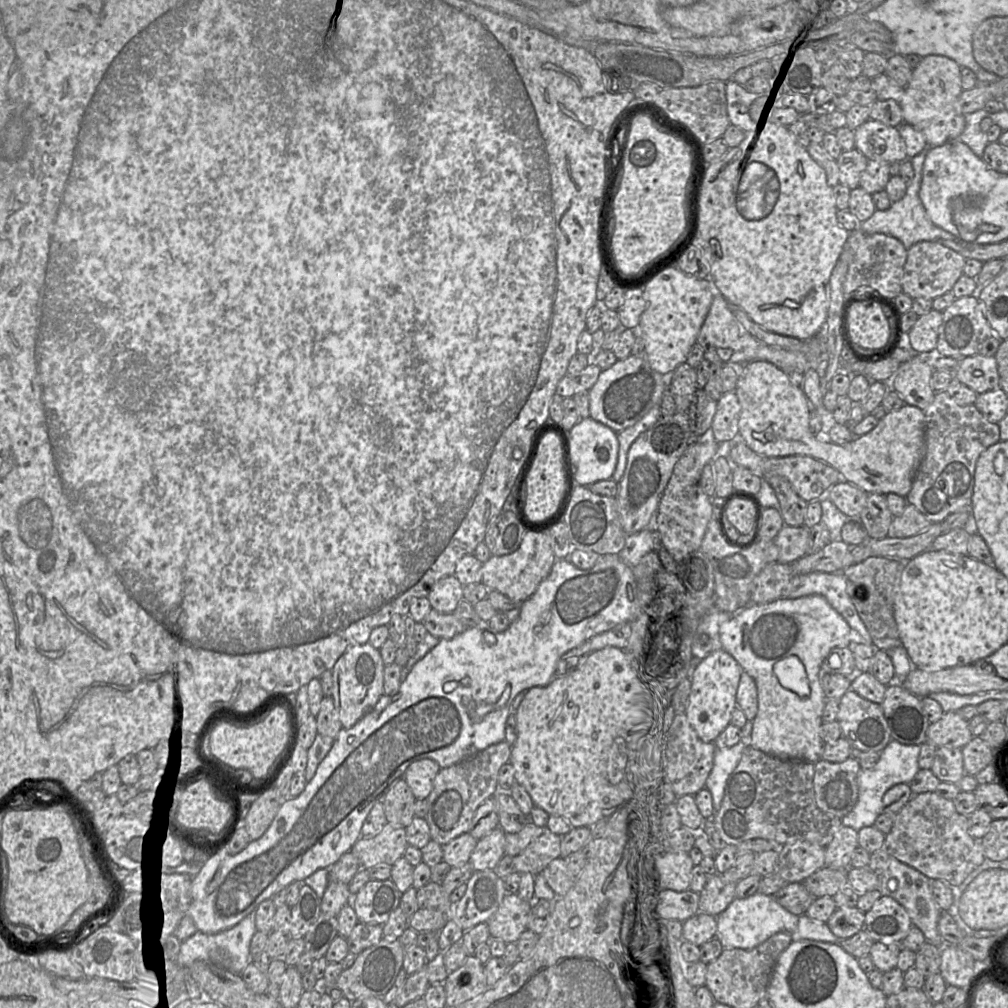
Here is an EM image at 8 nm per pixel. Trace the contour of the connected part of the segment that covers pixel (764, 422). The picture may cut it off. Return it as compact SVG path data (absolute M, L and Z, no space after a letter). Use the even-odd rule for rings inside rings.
M763 360L747 363L739 377L735 392L741 405L740 436L754 452L766 457L813 457L838 470L842 480L868 494L894 493L906 498L910 492L914 476L925 455L925 415L920 408L905 404L898 410L887 412L871 431L850 443L839 445L830 441L827 433L814 433L811 430L812 407L807 397L803 390L794 385L788 375L774 364Z

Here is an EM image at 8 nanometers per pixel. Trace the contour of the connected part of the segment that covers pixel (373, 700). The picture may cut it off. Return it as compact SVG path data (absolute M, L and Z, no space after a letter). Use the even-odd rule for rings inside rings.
M371 644L354 645L348 648L337 660L333 671L332 698L339 712L343 728L355 725L369 712L384 694L385 663L380 650Z

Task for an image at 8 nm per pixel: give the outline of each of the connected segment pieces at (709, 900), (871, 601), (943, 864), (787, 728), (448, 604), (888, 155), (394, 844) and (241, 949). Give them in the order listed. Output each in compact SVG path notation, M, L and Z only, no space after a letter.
M721 875L710 876L700 894L700 912L717 917L736 898L736 884L723 880Z
M869 557L843 570L846 577L846 592L866 626L872 644L876 649L887 651L902 646L894 616L894 597L906 561Z
M935 792L914 795L898 812L891 831L886 834L883 849L931 880L958 886L985 859L980 840L969 834L967 817L956 811L952 800Z
M821 595L748 605L721 626L721 649L732 655L756 682L758 710L751 745L787 760L815 763L822 758L822 715L828 699L821 683L823 663L832 649L850 645L851 630Z
M453 575L440 579L427 596L431 608L440 613L453 613L463 600L463 585Z
M869 119L854 133L856 149L869 160L891 164L909 159L906 144L896 127Z
M388 822L377 835L360 837L350 851L357 858L360 868L369 870L381 864L393 865L398 859L403 857L407 846L405 827Z
M255 912L250 913L234 927L217 932L195 934L181 942L181 959L188 968L197 961L207 961L218 967L224 967L233 973L241 974L242 971L252 963L250 943L253 935L257 932L255 924Z

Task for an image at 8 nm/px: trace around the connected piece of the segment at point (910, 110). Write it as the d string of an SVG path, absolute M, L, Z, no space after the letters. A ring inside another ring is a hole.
M941 55L921 58L913 68L912 78L904 88L905 94L899 103L904 123L923 133L929 147L940 146L957 140L966 126L965 114L959 112L958 97L963 92L961 86L962 68L952 59Z

